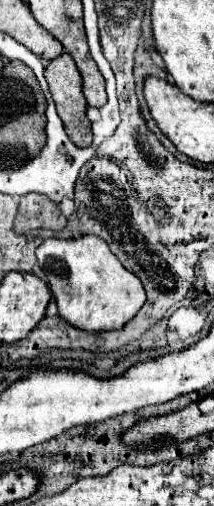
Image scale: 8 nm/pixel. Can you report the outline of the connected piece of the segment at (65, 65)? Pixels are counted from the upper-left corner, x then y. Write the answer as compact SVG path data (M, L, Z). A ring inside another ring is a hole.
M68 53L58 55L46 65L46 81L56 103L56 111L64 123L70 141L78 147L92 143L90 121L86 117L86 99L82 95L82 77Z

